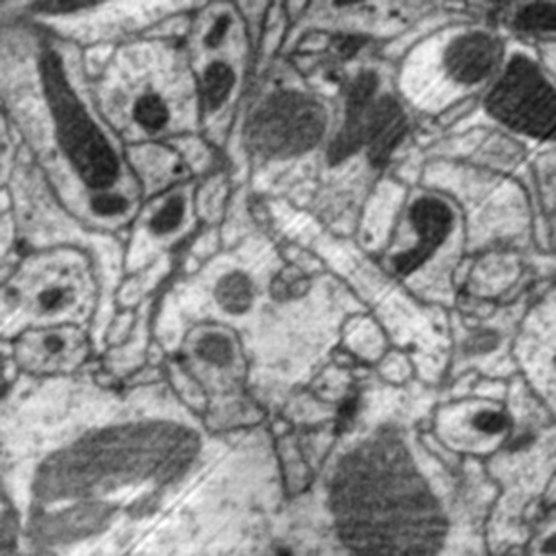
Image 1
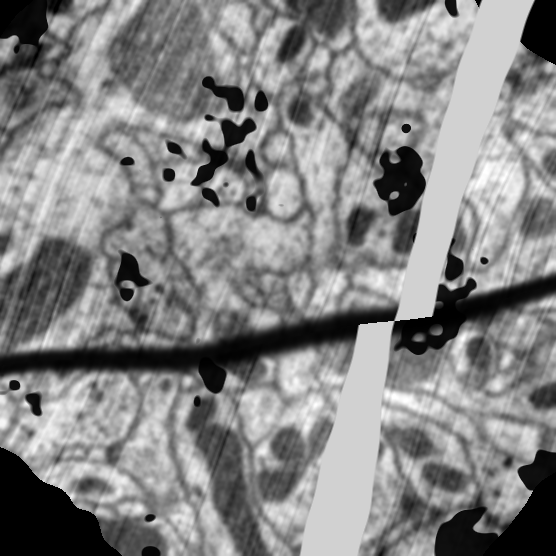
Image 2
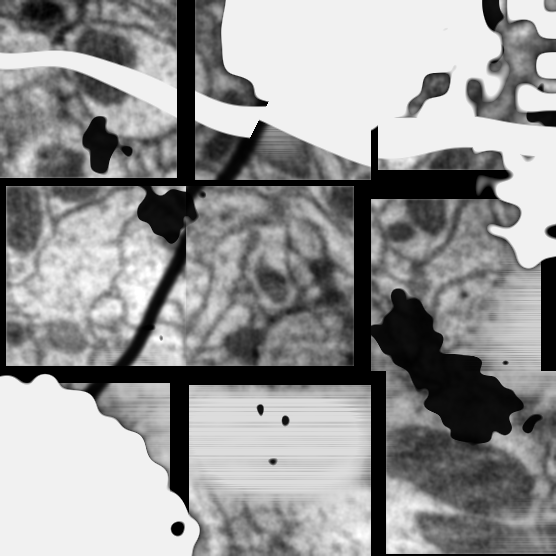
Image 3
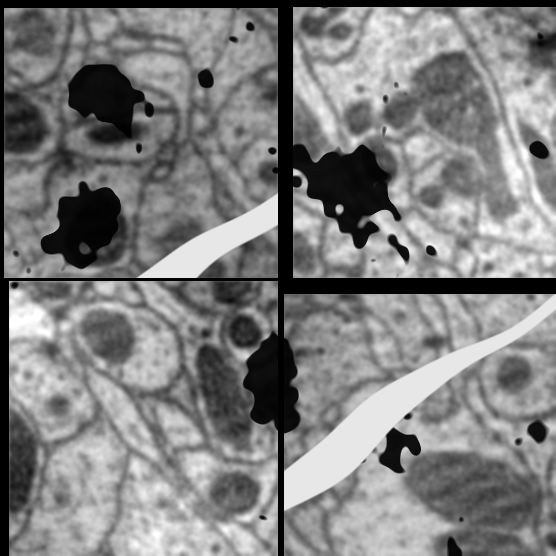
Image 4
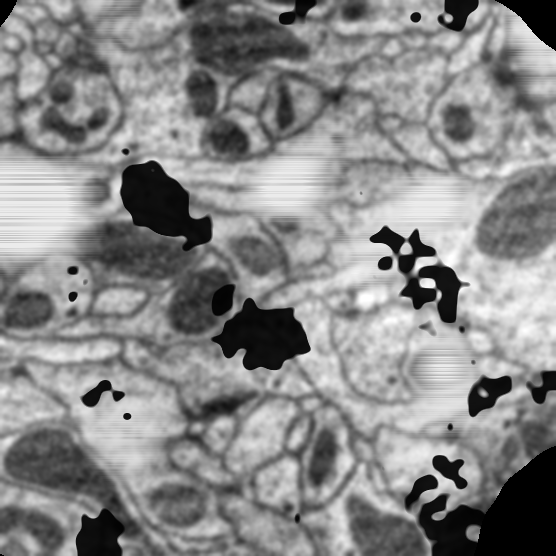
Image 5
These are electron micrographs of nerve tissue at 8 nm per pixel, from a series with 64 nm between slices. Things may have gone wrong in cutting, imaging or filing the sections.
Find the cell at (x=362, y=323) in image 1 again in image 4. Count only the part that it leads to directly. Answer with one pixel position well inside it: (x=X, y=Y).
(x=169, y=74)

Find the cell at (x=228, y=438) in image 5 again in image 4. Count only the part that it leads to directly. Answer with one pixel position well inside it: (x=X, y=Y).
(x=103, y=22)

